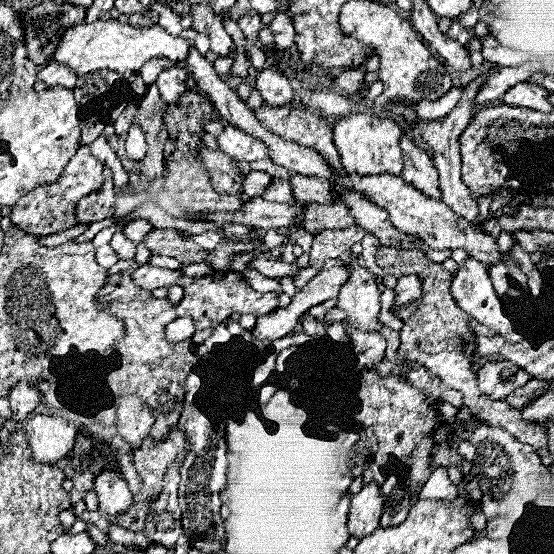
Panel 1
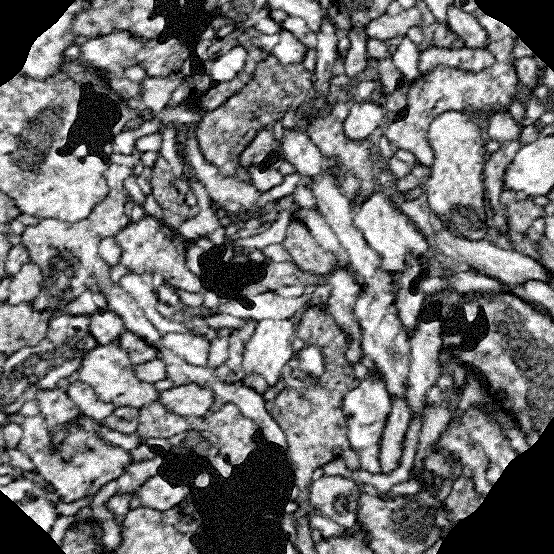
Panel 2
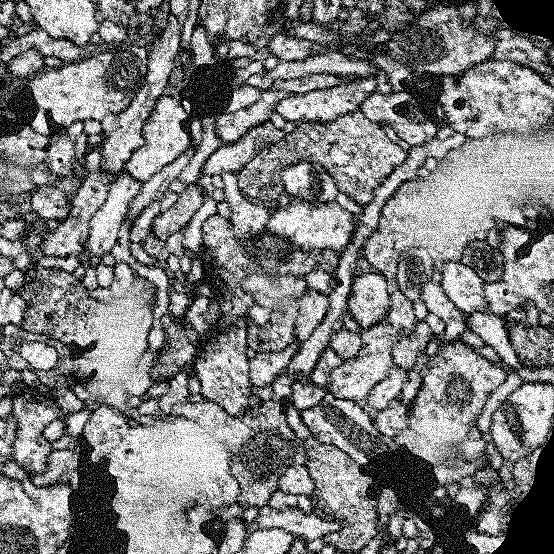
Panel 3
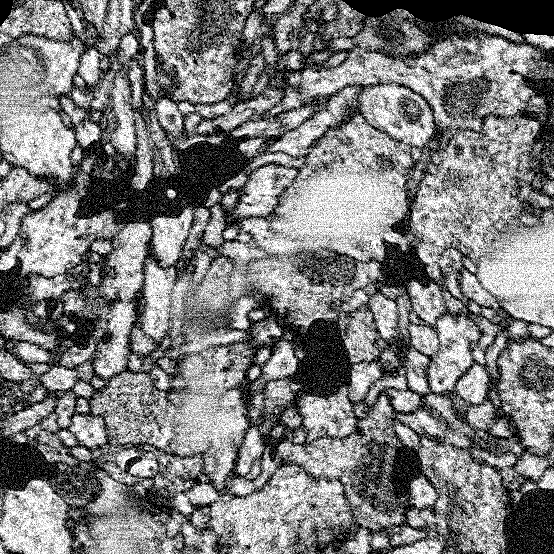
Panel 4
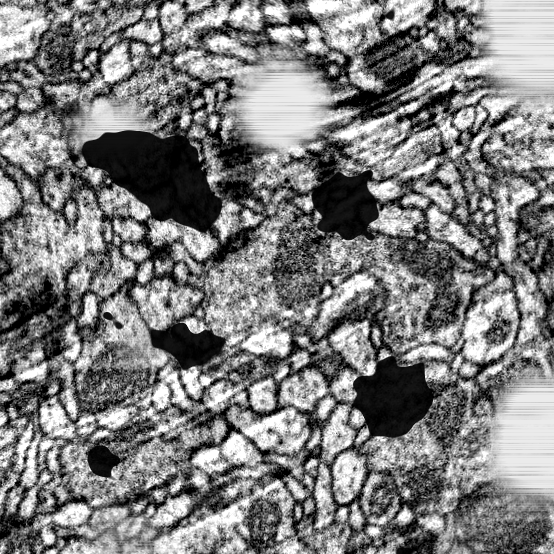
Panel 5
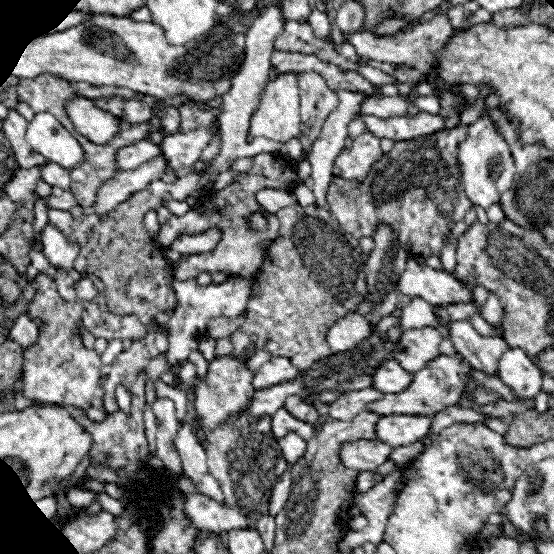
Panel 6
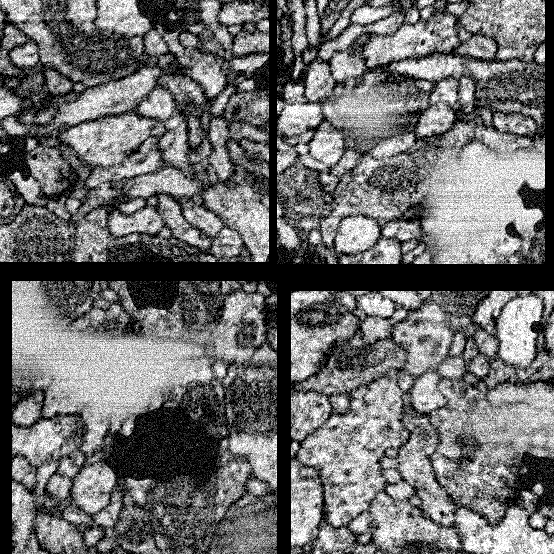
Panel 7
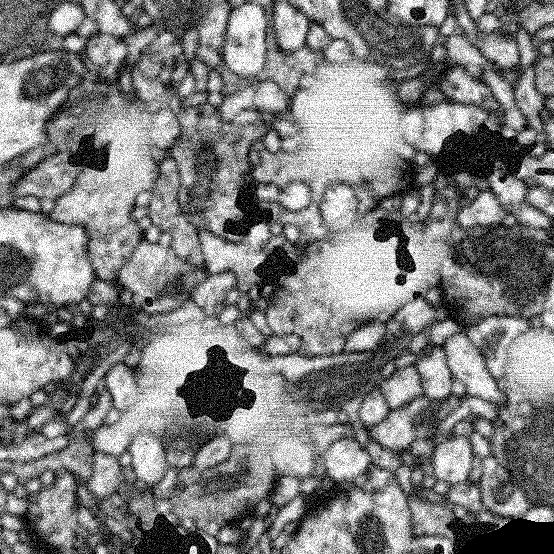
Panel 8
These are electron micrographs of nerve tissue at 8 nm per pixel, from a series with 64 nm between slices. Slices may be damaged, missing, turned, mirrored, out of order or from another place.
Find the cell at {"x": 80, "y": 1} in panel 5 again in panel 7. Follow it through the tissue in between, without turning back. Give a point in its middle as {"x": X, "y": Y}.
{"x": 426, "y": 337}

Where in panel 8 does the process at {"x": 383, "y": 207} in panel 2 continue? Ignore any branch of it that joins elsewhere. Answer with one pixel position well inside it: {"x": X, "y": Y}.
{"x": 442, "y": 130}

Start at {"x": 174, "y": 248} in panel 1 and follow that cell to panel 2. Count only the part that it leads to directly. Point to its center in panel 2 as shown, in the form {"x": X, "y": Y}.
{"x": 176, "y": 210}

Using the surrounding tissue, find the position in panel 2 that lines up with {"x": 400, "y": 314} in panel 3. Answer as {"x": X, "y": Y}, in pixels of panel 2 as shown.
{"x": 163, "y": 424}

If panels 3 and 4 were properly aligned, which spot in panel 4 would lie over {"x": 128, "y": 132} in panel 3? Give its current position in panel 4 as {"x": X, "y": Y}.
{"x": 136, "y": 233}

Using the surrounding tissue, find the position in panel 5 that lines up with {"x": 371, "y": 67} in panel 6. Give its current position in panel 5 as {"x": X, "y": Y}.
{"x": 469, "y": 171}

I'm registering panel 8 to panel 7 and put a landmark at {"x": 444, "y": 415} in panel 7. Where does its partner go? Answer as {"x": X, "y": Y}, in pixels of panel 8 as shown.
{"x": 184, "y": 143}

